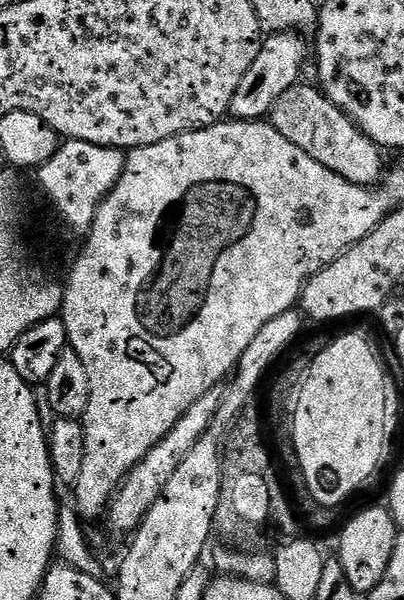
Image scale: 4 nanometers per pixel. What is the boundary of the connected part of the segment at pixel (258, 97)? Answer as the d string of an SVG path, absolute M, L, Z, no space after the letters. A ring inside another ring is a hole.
M295 31L286 33L269 33L260 42L260 50L254 63L250 63L250 71L242 75L242 83L238 83L238 91L234 91L231 116L237 121L259 121L267 118L272 112L274 103L290 91L301 80L300 72L304 69L305 38Z

